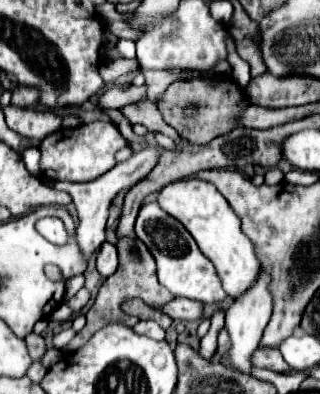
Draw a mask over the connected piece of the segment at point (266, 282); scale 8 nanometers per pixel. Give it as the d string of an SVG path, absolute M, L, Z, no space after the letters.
M262 266L260 274L258 274L258 280L242 296L238 296L234 300L234 304L226 310L226 330L228 330L230 340L232 340L232 348L230 348L230 352L226 356L244 374L248 374L250 368L252 368L250 356L258 348L262 332L264 332L264 328L266 328L266 324L268 324L268 320L272 316L272 294L270 294L268 286L270 286L270 274Z

